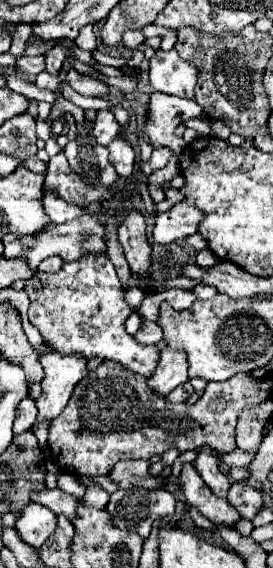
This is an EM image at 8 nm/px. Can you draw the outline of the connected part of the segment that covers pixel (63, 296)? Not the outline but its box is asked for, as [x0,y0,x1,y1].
[25,254,195,378]

